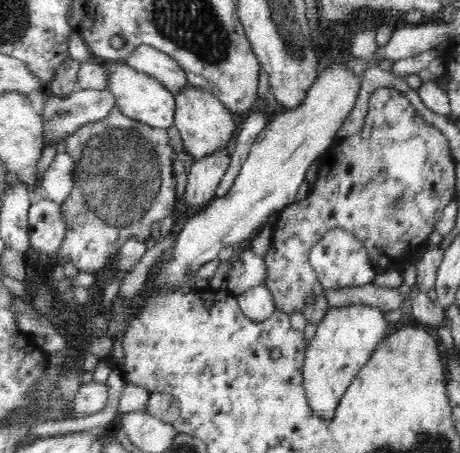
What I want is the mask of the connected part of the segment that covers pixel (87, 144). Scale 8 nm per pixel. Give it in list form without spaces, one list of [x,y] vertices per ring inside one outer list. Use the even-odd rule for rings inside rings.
[[[116,105],[104,119],[88,123],[87,125],[80,127],[73,135],[70,135],[64,141],[64,150],[67,151],[75,161],[75,170],[73,171],[73,182],[75,184],[73,185],[73,190],[70,192],[70,195],[61,203],[61,210],[66,224],[66,233],[63,244],[60,245],[54,254],[58,259],[63,259],[64,262],[70,261],[70,263],[74,264],[80,272],[86,272],[88,274],[97,273],[98,270],[104,267],[106,261],[108,261],[114,253],[119,252],[122,244],[129,237],[134,236],[136,240],[144,243],[152,242],[151,231],[154,222],[162,222],[171,215],[176,204],[176,176],[172,174],[172,163],[178,159],[178,154],[176,154],[176,151],[172,148],[166,130],[150,128],[148,125],[140,124],[138,121],[129,119],[129,117],[126,117]]]

